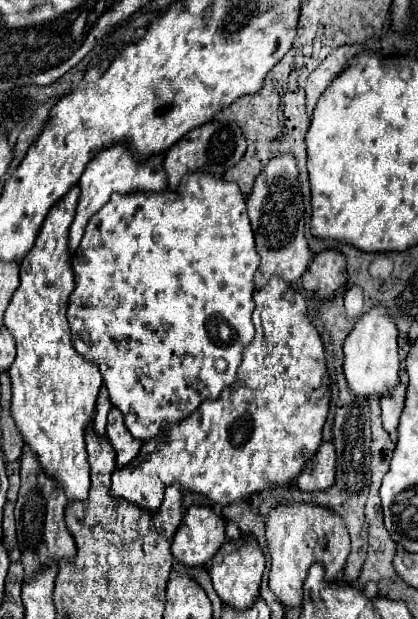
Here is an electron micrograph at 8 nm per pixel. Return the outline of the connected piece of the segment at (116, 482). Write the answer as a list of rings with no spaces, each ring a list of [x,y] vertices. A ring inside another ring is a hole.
[[[272,280],[262,290],[254,292],[254,304],[252,320],[256,336],[244,348],[244,360],[238,366],[236,382],[226,388],[218,400],[206,400],[200,404],[184,424],[172,424],[168,436],[144,442],[134,464],[118,468],[112,474],[112,486],[108,492],[112,498],[122,498],[142,510],[156,512],[164,500],[166,488],[178,482],[184,494],[200,494],[212,504],[228,506],[250,500],[254,494],[260,494],[270,486],[280,488],[292,484],[312,456],[316,456],[322,444],[322,426],[328,416],[330,388],[324,346],[306,316],[306,300],[282,280]]]

